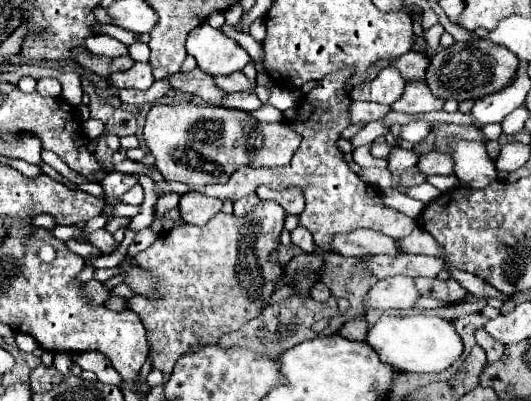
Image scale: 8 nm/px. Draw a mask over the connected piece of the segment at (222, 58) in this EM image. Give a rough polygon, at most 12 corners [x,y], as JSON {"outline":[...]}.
{"outline":[[209,23],[187,53],[213,77],[241,71],[249,53]]}

